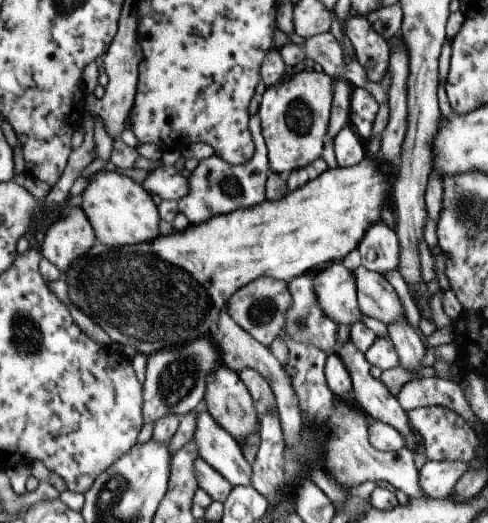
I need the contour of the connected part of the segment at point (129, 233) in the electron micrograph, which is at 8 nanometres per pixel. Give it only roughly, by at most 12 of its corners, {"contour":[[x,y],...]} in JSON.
{"contour":[[102,169],[78,197],[97,242],[152,242],[151,195]]}

